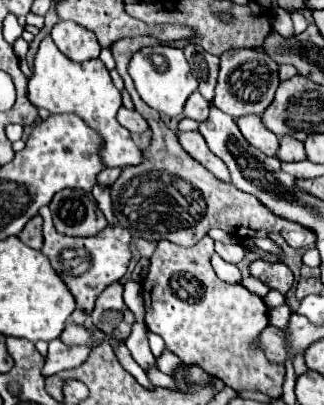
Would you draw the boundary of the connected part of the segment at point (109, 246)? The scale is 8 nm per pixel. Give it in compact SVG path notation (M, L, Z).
M41 207L39 215L43 217L43 239L45 239L41 253L49 257L51 267L75 297L77 307L83 309L87 315L91 315L101 291L111 283L119 281L127 273L127 265L131 259L129 231L115 223L115 225L107 225L107 229L103 229L99 235L93 237L65 237L53 229L51 211L47 207Z

